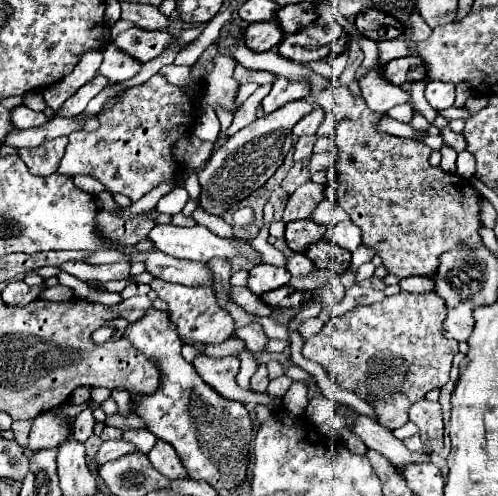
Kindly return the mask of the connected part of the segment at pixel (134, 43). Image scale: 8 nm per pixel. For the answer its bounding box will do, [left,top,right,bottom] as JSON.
[112,28,176,62]

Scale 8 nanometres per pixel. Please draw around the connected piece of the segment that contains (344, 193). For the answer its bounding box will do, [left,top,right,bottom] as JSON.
[214,34,482,278]

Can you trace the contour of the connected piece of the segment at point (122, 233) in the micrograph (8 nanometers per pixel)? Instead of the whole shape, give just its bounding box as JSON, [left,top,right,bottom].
[96,210,156,244]

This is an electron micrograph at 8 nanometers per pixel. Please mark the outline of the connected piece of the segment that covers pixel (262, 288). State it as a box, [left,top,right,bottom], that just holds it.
[248,264,290,294]

